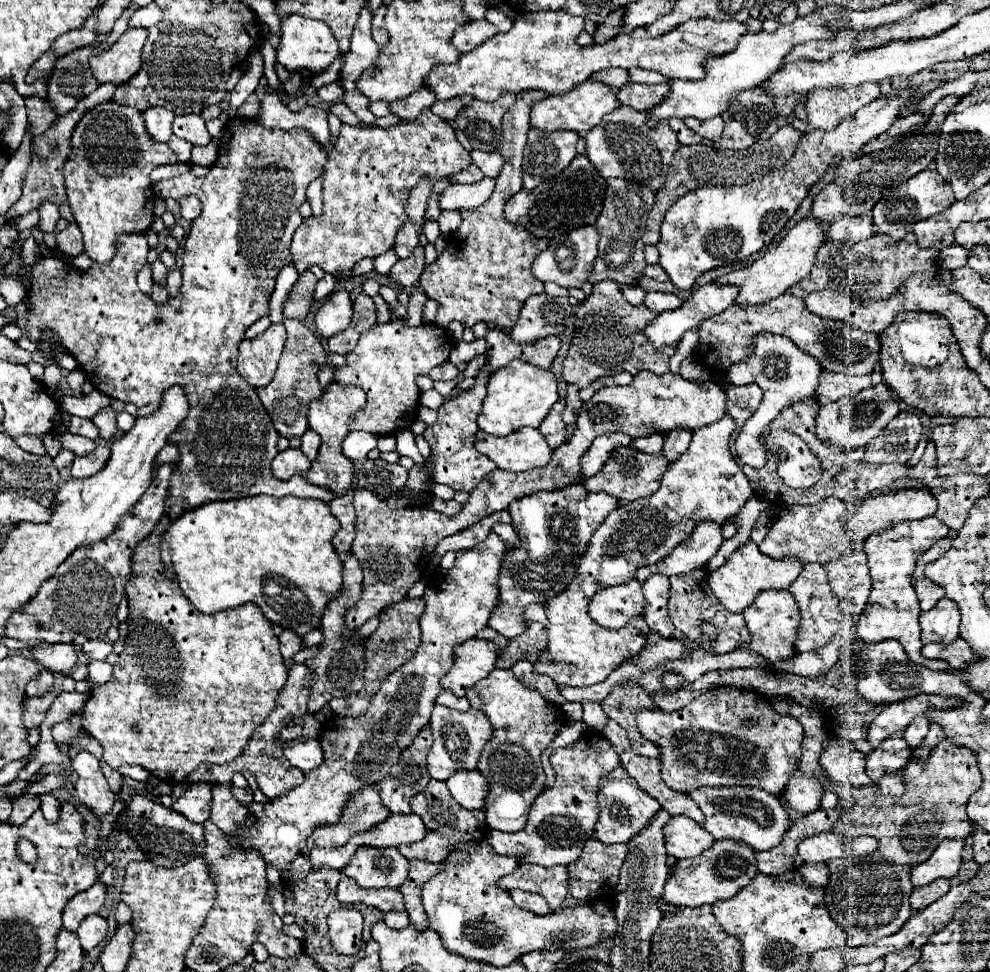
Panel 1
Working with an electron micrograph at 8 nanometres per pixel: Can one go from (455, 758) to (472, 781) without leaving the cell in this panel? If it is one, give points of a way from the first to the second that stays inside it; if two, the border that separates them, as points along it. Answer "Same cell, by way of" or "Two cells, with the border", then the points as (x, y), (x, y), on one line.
Two cells, with the border (446, 781), (448, 780), (448, 778), (452, 777), (452, 774), (455, 774), (457, 771), (472, 771), (477, 769)

